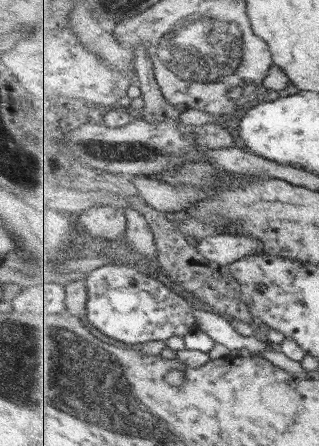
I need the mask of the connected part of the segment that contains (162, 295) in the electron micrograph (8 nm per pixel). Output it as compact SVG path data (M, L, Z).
M102 265L93 269L84 276L86 279L86 293L77 299L77 302L85 307L88 322L115 340L126 344L143 344L151 340L169 340L173 336L185 336L191 330L198 328L196 319L196 305L187 300L185 296L173 292L168 285L163 284L159 277L139 272L135 267L125 265Z

